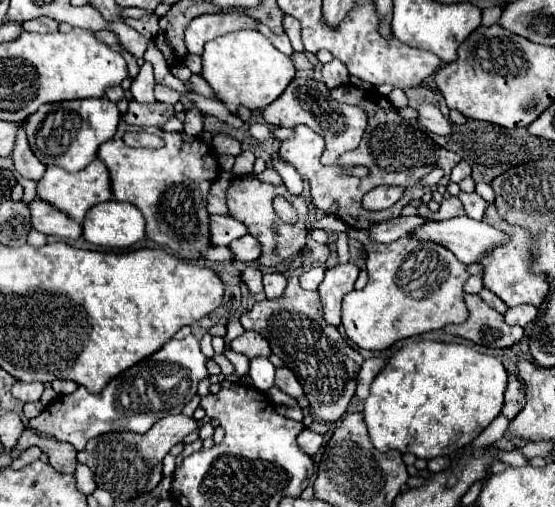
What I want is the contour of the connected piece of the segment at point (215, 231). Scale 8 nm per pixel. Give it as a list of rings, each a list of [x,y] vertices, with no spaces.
[[[212,215],[210,231],[212,231],[214,245],[230,245],[232,241],[236,241],[248,233],[246,225],[236,221],[230,215]]]

